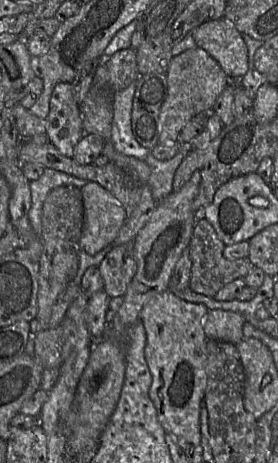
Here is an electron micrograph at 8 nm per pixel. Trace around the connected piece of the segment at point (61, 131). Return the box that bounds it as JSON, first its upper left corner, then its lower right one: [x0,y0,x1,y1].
[46,82,85,158]

